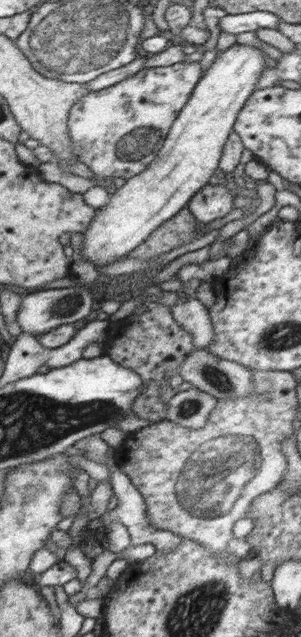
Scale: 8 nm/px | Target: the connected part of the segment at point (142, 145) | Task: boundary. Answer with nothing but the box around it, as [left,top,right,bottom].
[69,62,202,182]

